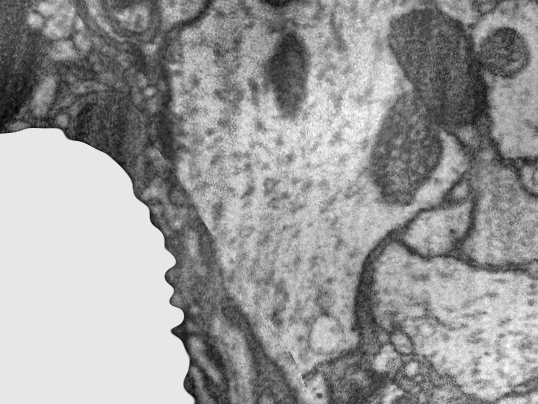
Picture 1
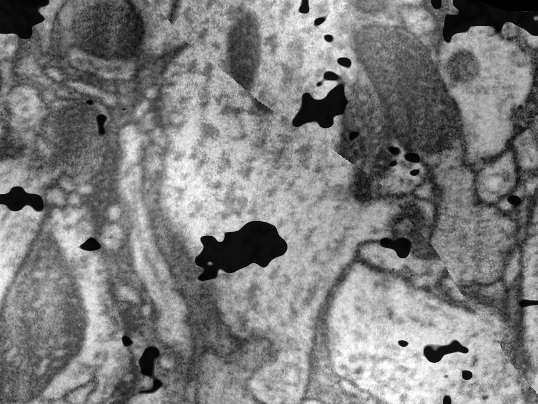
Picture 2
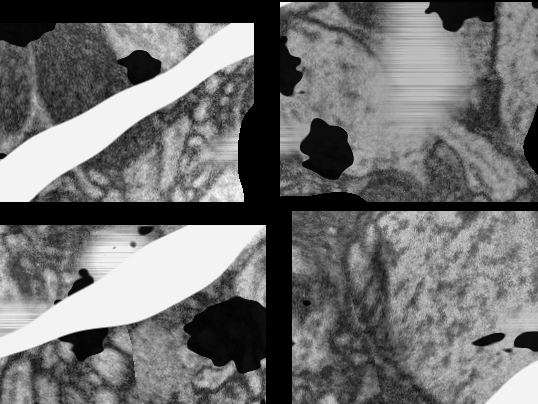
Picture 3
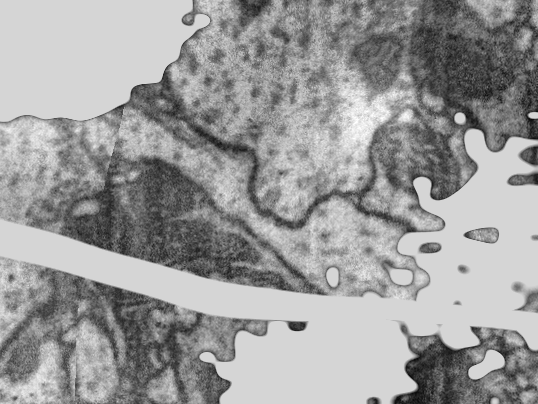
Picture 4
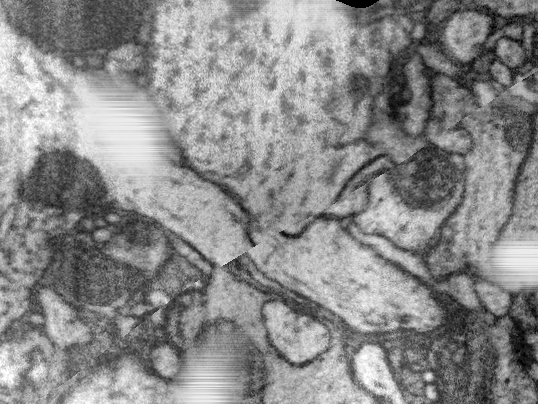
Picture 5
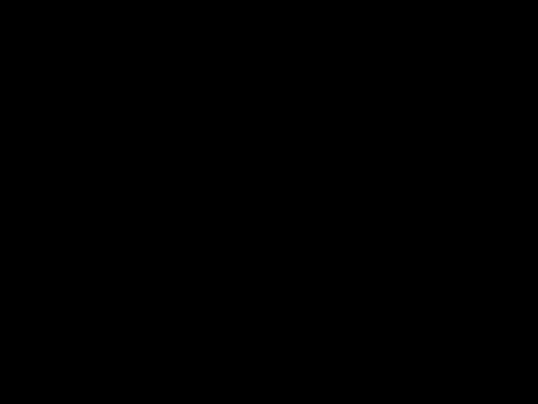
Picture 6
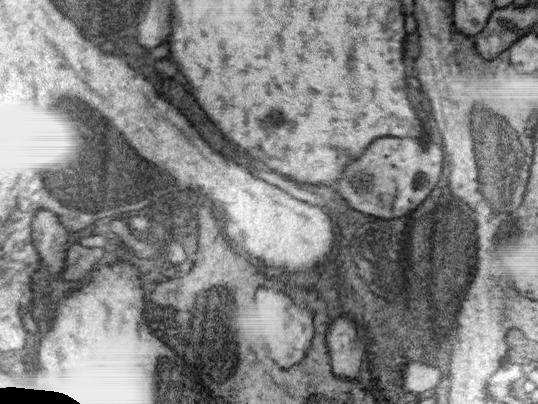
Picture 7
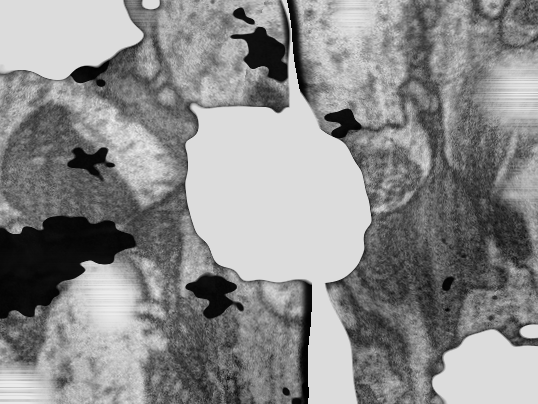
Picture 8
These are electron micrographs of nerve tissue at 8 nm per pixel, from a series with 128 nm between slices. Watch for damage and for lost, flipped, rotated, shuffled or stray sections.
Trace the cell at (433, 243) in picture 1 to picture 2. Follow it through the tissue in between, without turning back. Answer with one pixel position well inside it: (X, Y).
(422, 268)

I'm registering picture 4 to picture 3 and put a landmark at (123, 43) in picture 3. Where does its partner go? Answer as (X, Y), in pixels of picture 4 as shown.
(479, 19)

